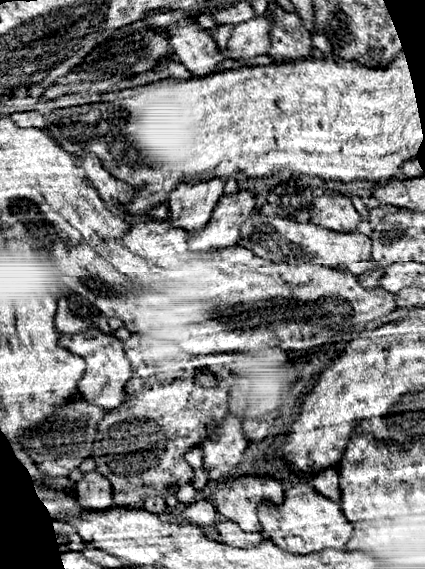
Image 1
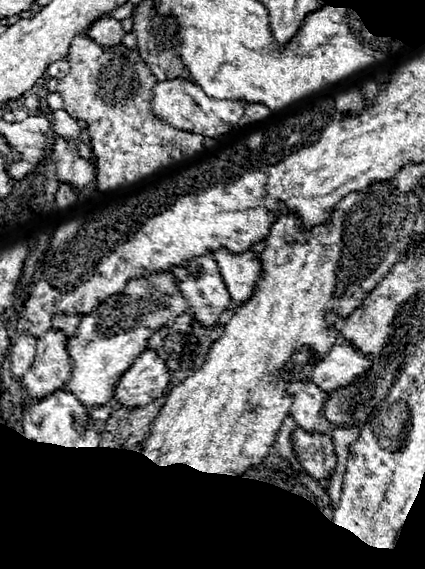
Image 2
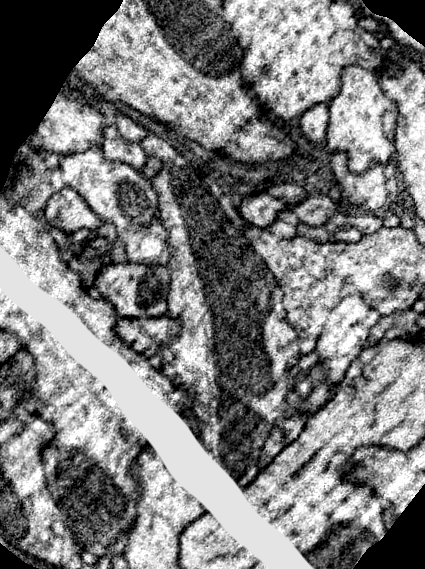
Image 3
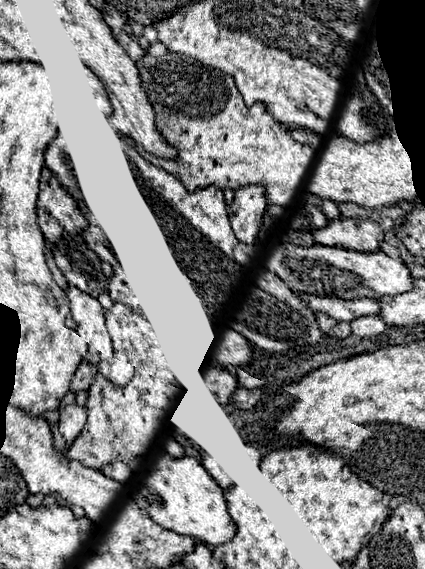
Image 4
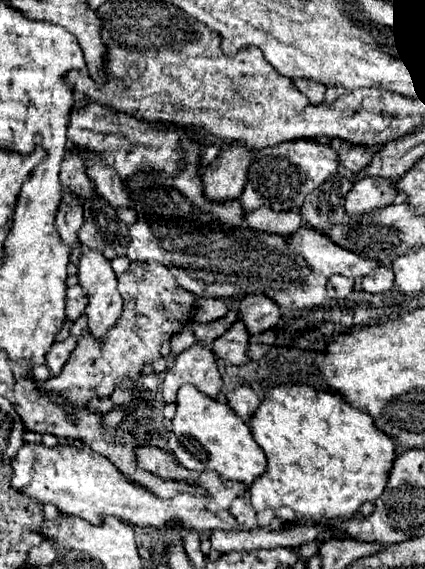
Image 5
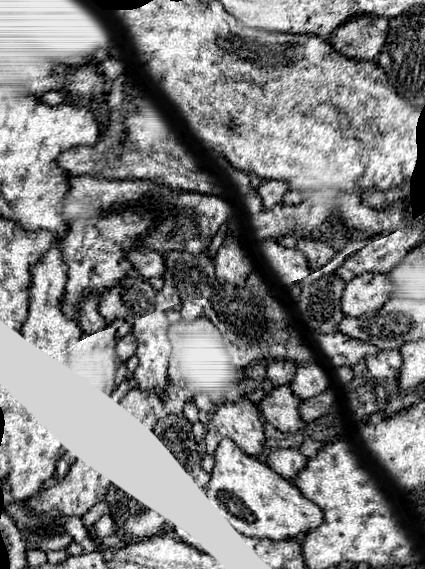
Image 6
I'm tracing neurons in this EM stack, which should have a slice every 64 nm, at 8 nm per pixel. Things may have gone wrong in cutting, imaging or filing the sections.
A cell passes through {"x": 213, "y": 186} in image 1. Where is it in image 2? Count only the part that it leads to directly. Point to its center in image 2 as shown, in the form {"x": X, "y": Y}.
{"x": 239, "y": 272}

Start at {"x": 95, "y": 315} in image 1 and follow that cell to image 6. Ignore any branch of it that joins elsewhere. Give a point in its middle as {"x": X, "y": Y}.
{"x": 130, "y": 298}

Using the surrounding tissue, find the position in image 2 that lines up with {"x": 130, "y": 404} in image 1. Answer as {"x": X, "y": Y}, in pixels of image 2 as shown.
{"x": 152, "y": 106}

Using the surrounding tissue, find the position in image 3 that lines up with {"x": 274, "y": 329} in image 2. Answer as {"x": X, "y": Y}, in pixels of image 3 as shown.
{"x": 51, "y": 364}

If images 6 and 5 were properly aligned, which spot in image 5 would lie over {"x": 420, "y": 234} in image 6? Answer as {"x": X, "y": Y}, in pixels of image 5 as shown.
{"x": 418, "y": 149}

